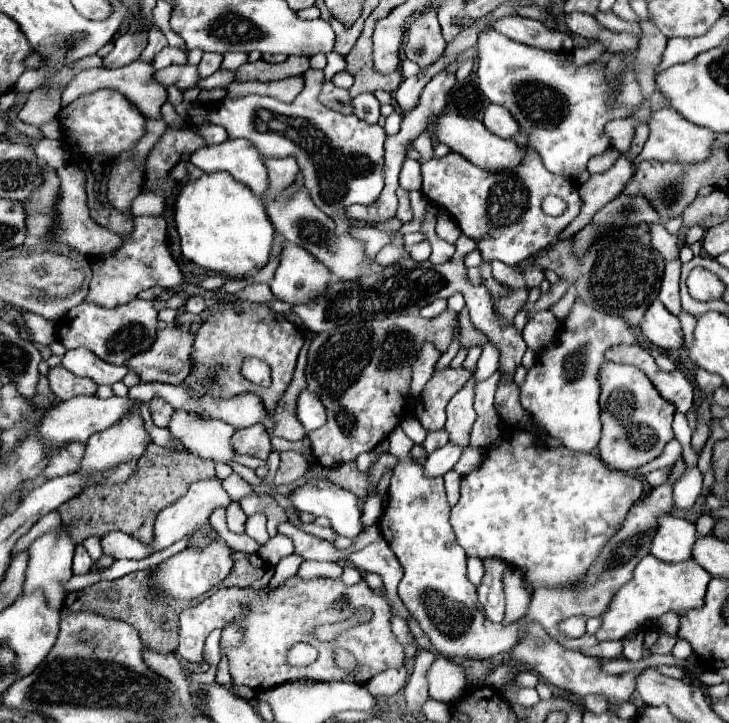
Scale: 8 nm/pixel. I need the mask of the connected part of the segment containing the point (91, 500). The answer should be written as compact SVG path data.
M156 444L148 446L148 452L138 460L138 472L120 488L120 486L90 486L82 494L74 496L72 500L64 502L58 508L62 522L70 526L70 538L75 545L91 536L102 538L108 532L122 530L132 538L148 544L152 542L154 534L154 518L158 512L178 498L182 498L190 484L196 480L212 478L214 476L214 462L202 460L192 454L178 454L168 452Z

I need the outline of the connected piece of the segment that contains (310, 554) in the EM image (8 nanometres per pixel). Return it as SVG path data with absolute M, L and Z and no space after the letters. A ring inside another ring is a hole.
M290 522L278 524L278 533L288 536L294 541L294 554L303 557L303 560L336 560L334 546L326 540L310 536Z

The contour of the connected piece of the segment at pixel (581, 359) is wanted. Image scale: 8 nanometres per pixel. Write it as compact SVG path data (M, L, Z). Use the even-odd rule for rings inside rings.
M576 300L570 316L564 322L564 328L558 334L558 342L550 350L542 352L536 358L536 364L532 366L532 370L526 374L526 380L520 392L520 404L524 406L524 410L528 410L528 414L532 416L532 422L542 432L560 440L564 448L574 450L574 452L592 452L598 446L600 428L602 428L600 426L600 406L598 406L600 384L598 384L596 374L598 374L598 368L606 362L604 350L614 344L634 344L634 342L636 342L636 330L628 328L622 318L604 314Z

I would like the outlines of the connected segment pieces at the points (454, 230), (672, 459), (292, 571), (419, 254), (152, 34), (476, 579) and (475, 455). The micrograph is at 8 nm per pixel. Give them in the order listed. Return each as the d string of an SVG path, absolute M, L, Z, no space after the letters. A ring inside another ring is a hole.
M440 212L436 216L436 234L438 234L438 238L454 244L458 240L458 236L460 236L460 228L452 220L452 216L448 216L446 212Z
M674 439L666 445L663 452L660 456L658 456L658 458L640 467L637 470L637 474L643 476L656 469L665 468L666 466L673 466L681 457L681 455L681 444L676 439Z
M294 554L288 556L288 558L282 558L282 560L278 562L278 566L276 566L276 574L274 574L274 578L268 582L266 590L272 592L272 588L276 588L278 584L282 584L288 576L296 576L298 566L300 566L300 558L294 558Z
M428 242L412 244L412 246L408 246L406 250L408 250L408 254L410 254L414 260L418 260L418 262L428 260L428 256L430 256L430 244L428 244Z
M152 26L152 28L148 30L148 46L144 48L140 60L144 60L144 62L152 62L152 58L154 58L162 48L166 48L166 46L168 46L166 36L164 36L156 26Z
M468 558L468 580L470 580L474 586L480 586L482 576L484 576L482 560L478 560L478 558Z
M468 448L468 450L464 450L464 454L462 454L462 458L458 460L458 464L454 466L454 470L460 472L462 476L466 476L466 474L470 474L472 470L476 470L476 468L482 464L482 460L484 460L484 452L482 452L482 450L478 450L478 448Z

